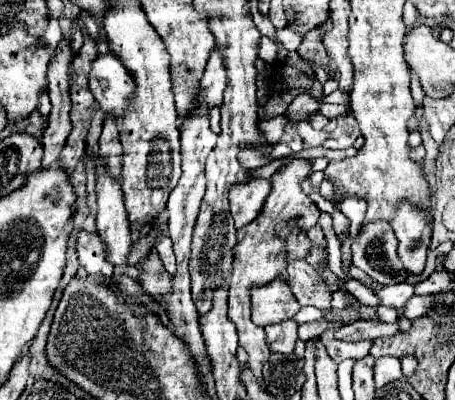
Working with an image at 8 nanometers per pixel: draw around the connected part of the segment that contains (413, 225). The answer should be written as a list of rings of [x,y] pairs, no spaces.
[[[401,205],[391,227],[399,239],[399,259],[403,267],[413,273],[423,273],[429,239],[431,239],[431,213],[423,213],[411,205]]]

